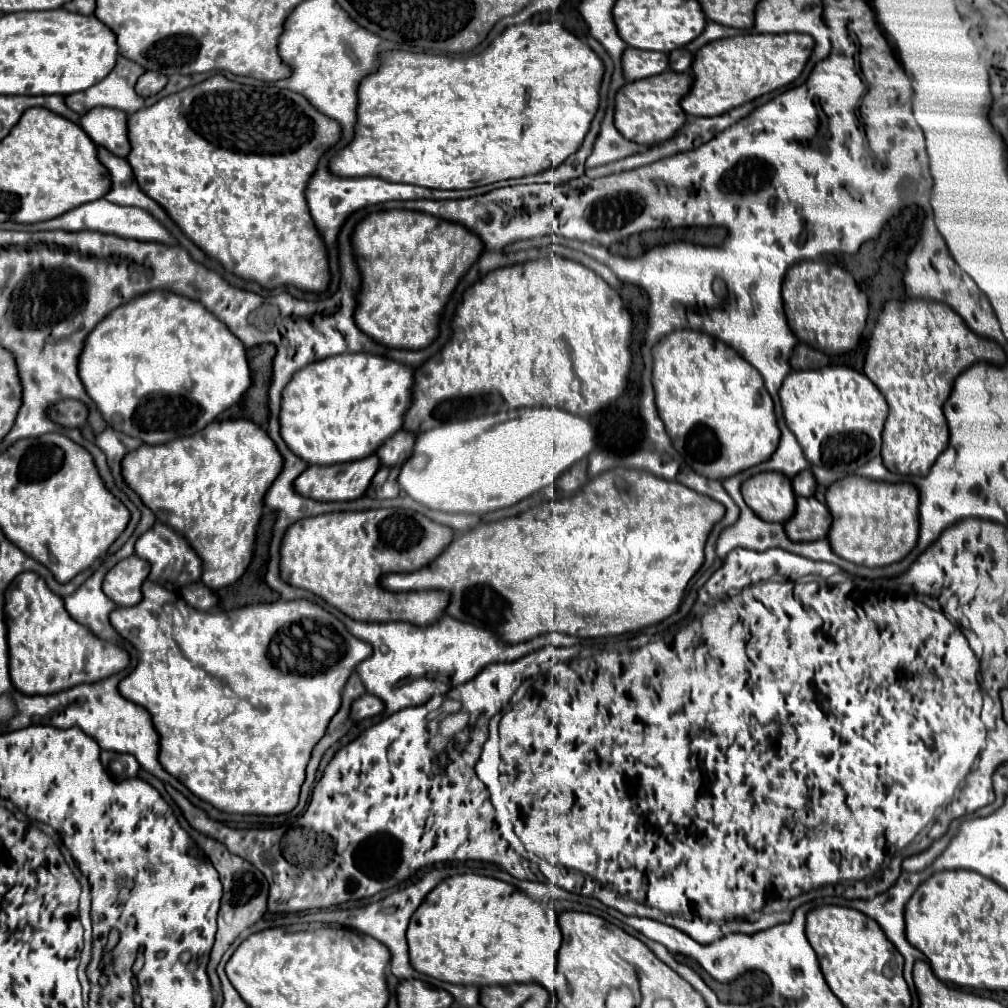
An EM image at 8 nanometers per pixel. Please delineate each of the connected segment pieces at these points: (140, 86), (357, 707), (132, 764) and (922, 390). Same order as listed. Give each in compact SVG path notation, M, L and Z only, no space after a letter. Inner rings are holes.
M145 72L145 74L137 80L135 90L137 90L137 94L139 94L141 98L147 98L147 96L151 96L151 94L161 92L161 90L165 88L165 84L167 84L167 76L165 76L165 74Z
M363 694L359 700L355 700L355 704L351 706L351 718L353 720L363 720L363 718L371 718L379 712L383 712L385 704L381 698L373 696L373 694Z
M101 752L101 762L105 770L115 780L127 780L137 776L139 762L131 754L117 754L117 752Z
M915 298L889 300L885 304L869 338L863 370L889 404L881 448L887 470L905 476L925 476L929 472L949 442L943 404L951 394L955 378L979 360L1003 366L1007 358L997 342L969 330L951 306Z

